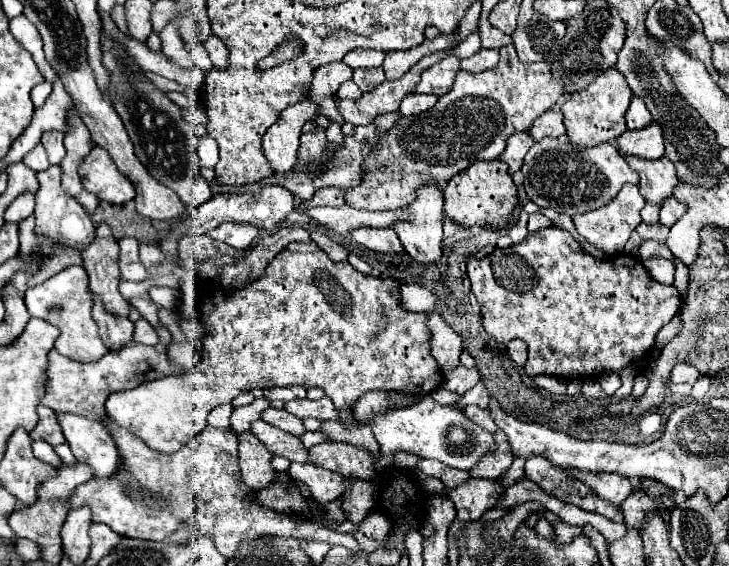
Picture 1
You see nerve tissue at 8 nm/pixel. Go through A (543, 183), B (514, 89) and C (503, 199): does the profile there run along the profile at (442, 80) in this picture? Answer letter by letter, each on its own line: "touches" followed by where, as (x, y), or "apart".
A: apart
B: touches (452, 85)
C: apart

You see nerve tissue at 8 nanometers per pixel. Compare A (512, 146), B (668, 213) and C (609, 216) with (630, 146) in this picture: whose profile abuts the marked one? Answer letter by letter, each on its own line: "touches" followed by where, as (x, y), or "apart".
A: apart
B: apart
C: apart

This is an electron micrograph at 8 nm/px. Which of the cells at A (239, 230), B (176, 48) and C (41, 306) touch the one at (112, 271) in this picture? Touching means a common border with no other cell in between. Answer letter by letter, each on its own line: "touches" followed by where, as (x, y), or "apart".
A: apart
B: apart
C: touches (88, 279)

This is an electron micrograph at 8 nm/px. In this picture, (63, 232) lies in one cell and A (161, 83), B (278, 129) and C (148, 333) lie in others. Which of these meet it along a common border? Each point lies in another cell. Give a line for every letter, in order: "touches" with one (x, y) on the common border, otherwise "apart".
A: apart
B: apart
C: apart

